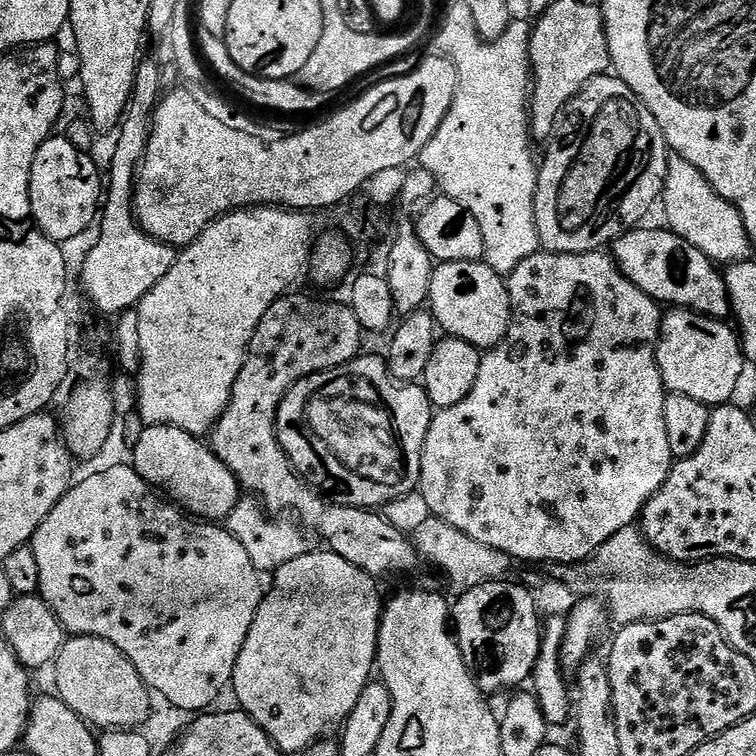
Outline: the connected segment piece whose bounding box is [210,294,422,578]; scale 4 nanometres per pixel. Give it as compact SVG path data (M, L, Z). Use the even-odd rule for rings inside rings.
M285 294L266 310L258 330L248 347L248 357L244 360L242 370L234 382L234 390L226 410L220 416L216 427L210 433L210 447L216 456L237 477L241 489L259 499L261 505L272 514L291 514L299 520L305 529L317 532L325 540L327 547L334 554L346 558L354 566L358 566L369 576L396 576L399 572L412 572L422 557L416 551L415 544L405 533L399 532L387 516L376 510L367 508L348 508L345 504L329 502L307 480L303 480L288 461L288 455L276 437L276 415L282 398L299 380L310 374L318 374L322 370L330 370L355 360L361 355L360 343L366 338L366 331L359 324L358 318L347 303L335 304L332 300L315 300L312 296L292 296Z

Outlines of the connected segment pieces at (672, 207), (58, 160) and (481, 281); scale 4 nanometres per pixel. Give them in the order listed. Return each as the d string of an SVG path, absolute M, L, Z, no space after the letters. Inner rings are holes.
M675 154L669 155L668 177L664 183L662 208L663 204L664 216L668 219L666 224L671 232L686 238L686 242L690 242L690 246L698 246L698 250L702 250L702 254L706 254L717 265L727 266L739 264L742 260L753 259L754 245L748 237L742 214L729 200L719 196L714 190L714 186L710 186L710 182L706 182L704 175L694 166L690 166L690 162L686 162L686 158Z
M51 135L38 154L34 154L34 166L30 166L30 210L37 228L44 236L57 242L76 240L88 227L95 225L102 208L102 172L96 168L89 153L80 152L65 136Z
M484 260L440 262L433 269L430 284L430 311L439 331L451 339L470 342L487 350L501 344L512 324L512 296L505 277L497 274Z

